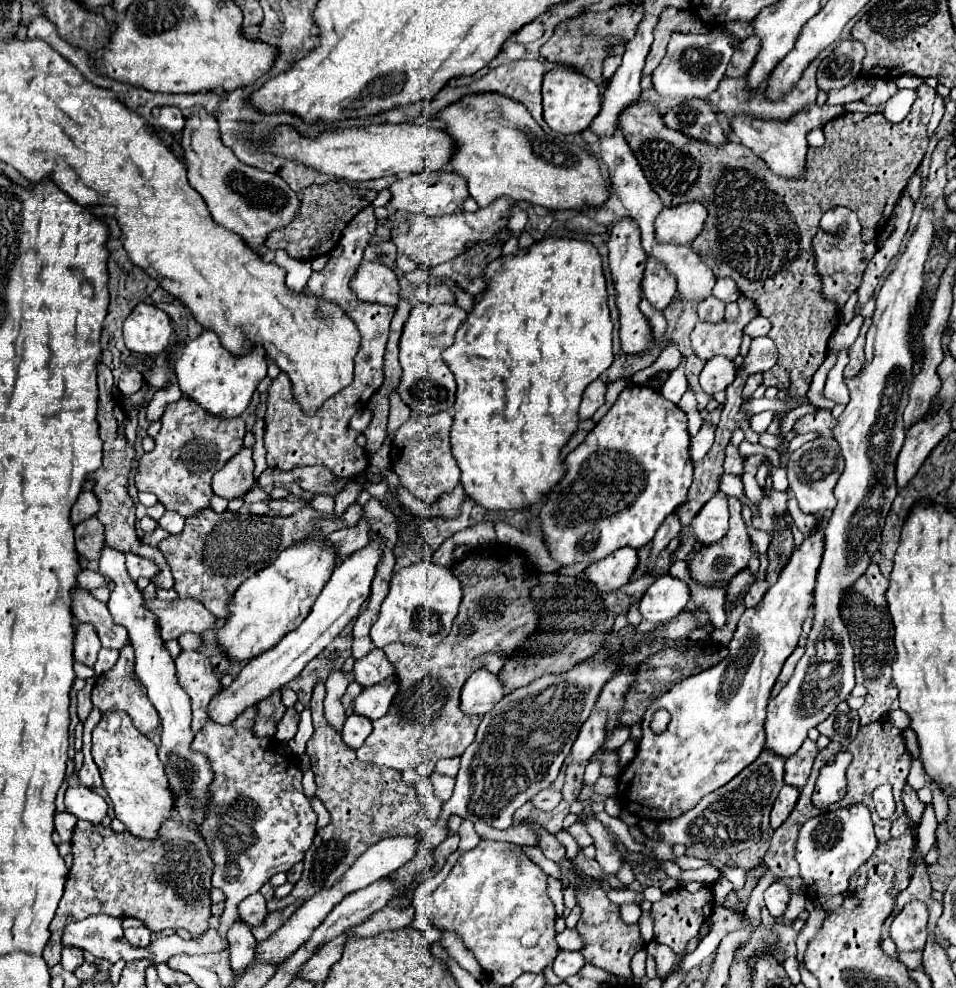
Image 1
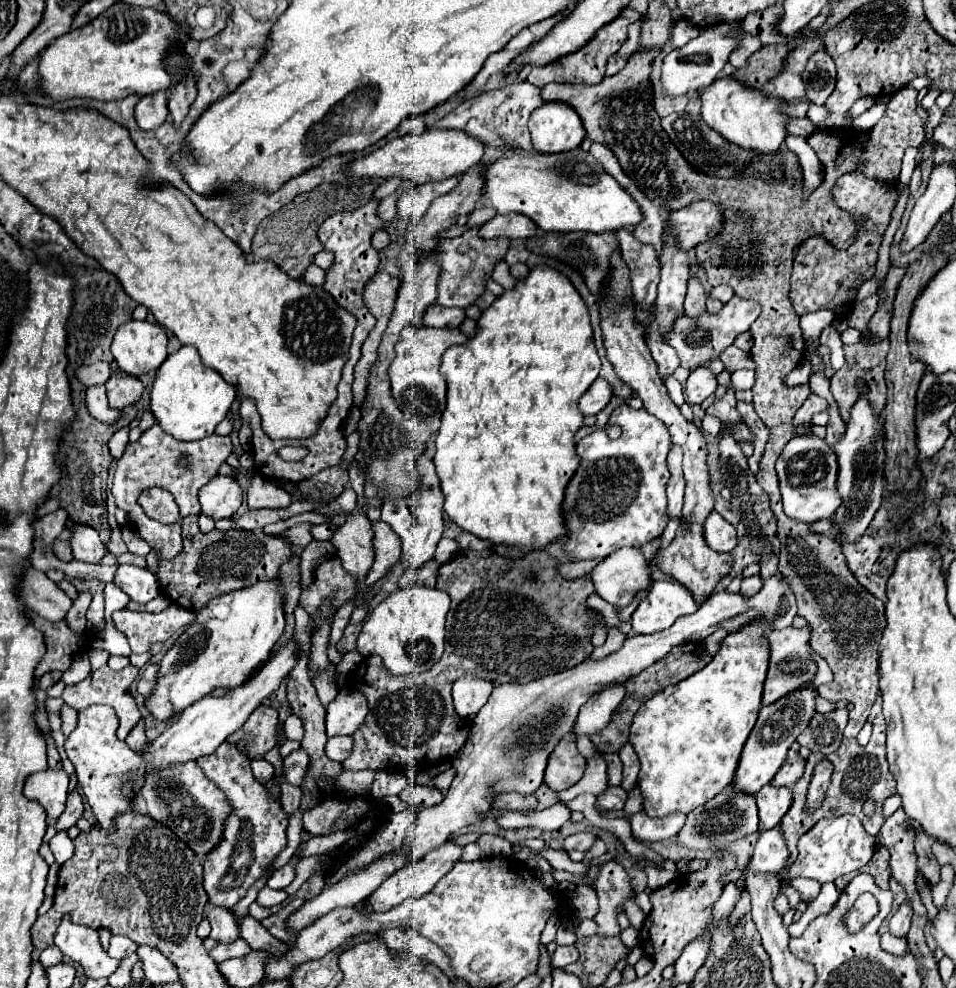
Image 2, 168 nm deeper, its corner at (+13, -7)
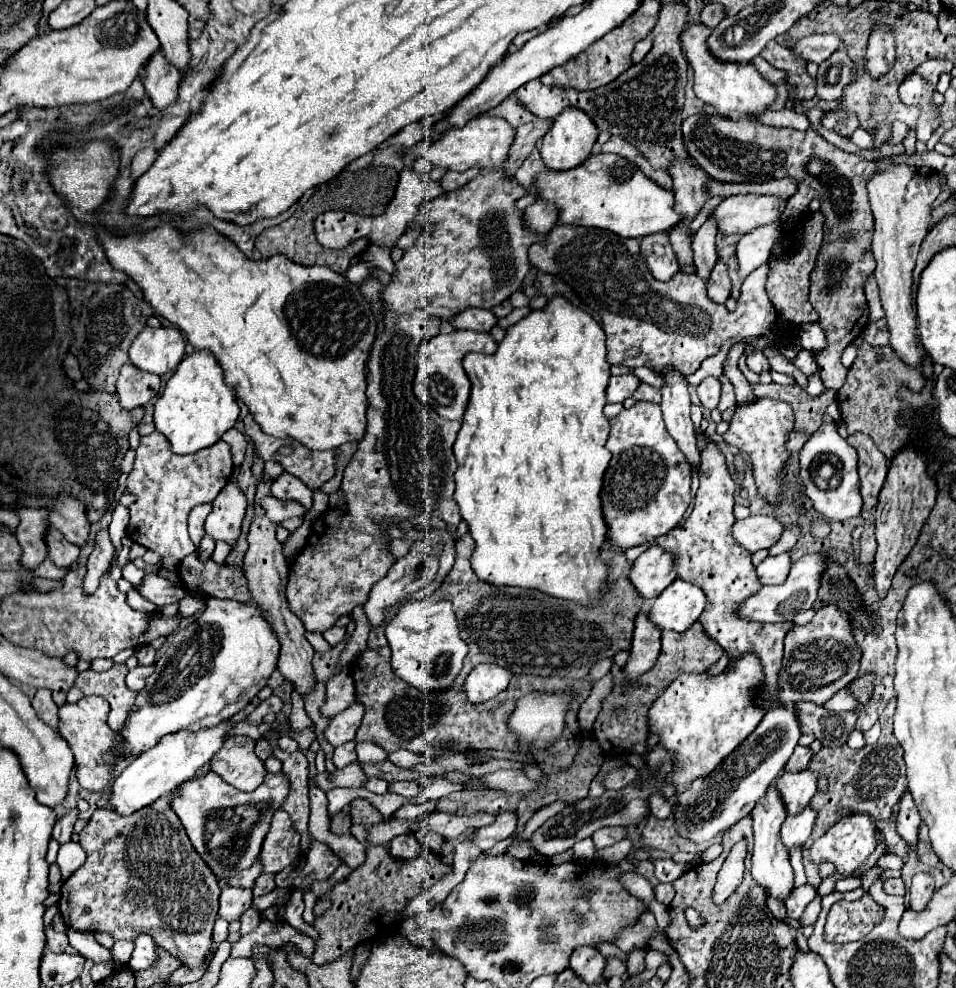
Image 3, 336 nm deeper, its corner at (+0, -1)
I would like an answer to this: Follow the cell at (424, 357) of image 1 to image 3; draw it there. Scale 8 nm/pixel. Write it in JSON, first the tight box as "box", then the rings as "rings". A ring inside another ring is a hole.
{"box":[414,329,498,421],"rings":[[[454,329],[450,333],[440,333],[434,339],[428,339],[420,349],[418,359],[418,375],[414,381],[414,391],[422,403],[432,407],[440,417],[450,421],[462,421],[464,411],[468,407],[470,399],[470,379],[462,367],[462,359],[470,351],[480,351],[486,355],[496,353],[498,343],[492,339],[490,333],[478,333],[478,331],[460,331]]]}

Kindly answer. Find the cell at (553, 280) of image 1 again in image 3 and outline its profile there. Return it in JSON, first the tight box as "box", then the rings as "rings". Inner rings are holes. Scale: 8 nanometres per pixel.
{"box":[454,297,612,607],"rings":[[[554,297],[544,311],[532,311],[528,317],[524,317],[520,323],[512,325],[506,331],[504,341],[498,345],[498,351],[494,355],[484,353],[468,353],[464,357],[464,369],[468,377],[472,379],[472,393],[470,403],[464,413],[462,429],[458,431],[458,439],[454,443],[454,455],[458,461],[458,471],[454,475],[456,479],[456,493],[454,499],[458,503],[462,519],[468,523],[468,531],[472,539],[476,541],[474,553],[472,553],[472,569],[478,575],[480,581],[492,583],[492,585],[510,585],[510,587],[530,587],[544,591],[546,595],[552,595],[556,599],[568,599],[574,603],[580,603],[582,607],[594,607],[602,591],[608,587],[608,563],[600,559],[600,549],[606,541],[608,525],[604,523],[604,513],[600,507],[600,487],[604,485],[604,471],[608,469],[608,463],[612,459],[612,453],[606,449],[608,433],[610,433],[610,421],[604,415],[606,405],[606,387],[610,381],[610,365],[606,363],[606,345],[604,345],[604,331],[602,327],[582,309],[570,305],[564,297]]]}

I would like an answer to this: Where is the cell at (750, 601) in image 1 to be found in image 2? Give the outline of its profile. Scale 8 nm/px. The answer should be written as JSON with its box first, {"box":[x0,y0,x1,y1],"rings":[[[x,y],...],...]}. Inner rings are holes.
{"box":[741,575,763,597],"rings":[[[755,575],[755,577],[743,579],[743,583],[741,583],[741,593],[743,593],[743,597],[753,597],[755,593],[759,593],[761,587],[763,587],[763,581],[759,579],[759,575]]]}

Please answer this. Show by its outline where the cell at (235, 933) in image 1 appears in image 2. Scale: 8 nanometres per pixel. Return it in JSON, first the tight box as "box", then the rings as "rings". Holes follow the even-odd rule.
{"box":[209,907,239,943],"rings":[[[211,907],[209,911],[209,921],[211,921],[211,935],[217,943],[231,943],[239,939],[239,927],[229,909],[223,907]]]}

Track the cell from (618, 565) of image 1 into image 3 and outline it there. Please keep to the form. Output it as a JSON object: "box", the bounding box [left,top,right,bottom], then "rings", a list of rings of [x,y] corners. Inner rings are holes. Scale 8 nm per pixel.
{"box":[630,545,678,599],"rings":[[[658,545],[648,547],[634,561],[634,567],[630,571],[632,585],[646,599],[654,599],[656,595],[660,595],[660,591],[664,591],[668,585],[672,585],[674,579],[678,579],[674,563],[676,563],[676,555],[664,551]]]}

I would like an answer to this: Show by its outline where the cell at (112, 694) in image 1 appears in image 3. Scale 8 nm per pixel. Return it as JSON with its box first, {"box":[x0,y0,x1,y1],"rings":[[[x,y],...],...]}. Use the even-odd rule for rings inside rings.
{"box":[76,663,136,731],"rings":[[[122,663],[100,673],[82,671],[76,679],[76,687],[82,689],[84,695],[98,695],[110,703],[108,727],[112,727],[112,731],[118,731],[120,727],[124,727],[124,721],[128,719],[128,711],[136,699],[136,693],[132,693],[124,683],[126,673],[128,673],[128,667]]]}

